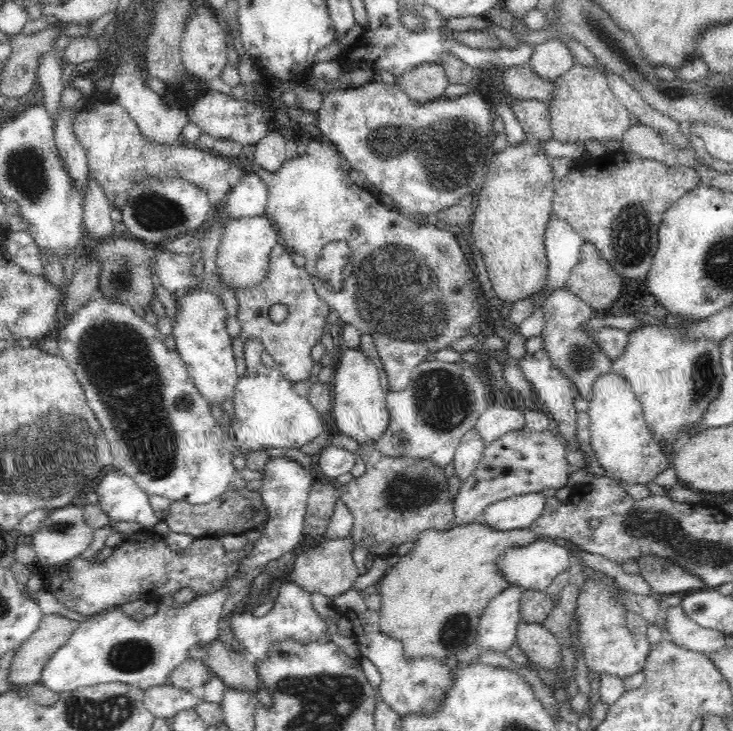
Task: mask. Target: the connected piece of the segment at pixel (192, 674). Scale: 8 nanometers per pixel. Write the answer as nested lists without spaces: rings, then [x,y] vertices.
[[[186,657],[182,664],[178,664],[171,672],[169,683],[172,687],[186,691],[201,691],[208,682],[212,670],[208,669],[202,661],[194,657]]]

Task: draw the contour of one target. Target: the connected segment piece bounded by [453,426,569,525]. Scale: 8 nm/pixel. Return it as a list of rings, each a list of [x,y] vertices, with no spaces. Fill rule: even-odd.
[[[524,426],[503,434],[485,448],[478,467],[461,482],[453,501],[453,522],[456,525],[465,525],[479,520],[488,504],[506,500],[510,496],[564,487],[569,475],[567,449],[568,446],[562,436],[555,436],[548,429],[538,432]]]

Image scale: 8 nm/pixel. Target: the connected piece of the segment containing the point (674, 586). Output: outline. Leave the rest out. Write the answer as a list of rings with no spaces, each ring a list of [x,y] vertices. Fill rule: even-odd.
[[[642,553],[635,560],[639,565],[639,572],[658,597],[663,594],[672,595],[675,592],[687,593],[688,590],[701,591],[708,588],[702,577],[670,557]]]

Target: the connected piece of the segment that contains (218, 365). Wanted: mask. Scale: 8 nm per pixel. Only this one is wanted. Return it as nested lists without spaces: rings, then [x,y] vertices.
[[[194,290],[190,294],[184,294],[180,298],[180,312],[178,312],[178,322],[174,326],[174,338],[178,344],[178,352],[182,359],[183,366],[186,367],[187,374],[190,375],[191,382],[196,382],[196,388],[202,395],[207,406],[214,406],[214,402],[224,402],[224,398],[232,398],[232,392],[236,394],[238,380],[242,377],[237,372],[237,359],[234,356],[232,337],[228,335],[224,324],[226,324],[226,310],[220,302],[218,296],[208,294],[208,290]]]

